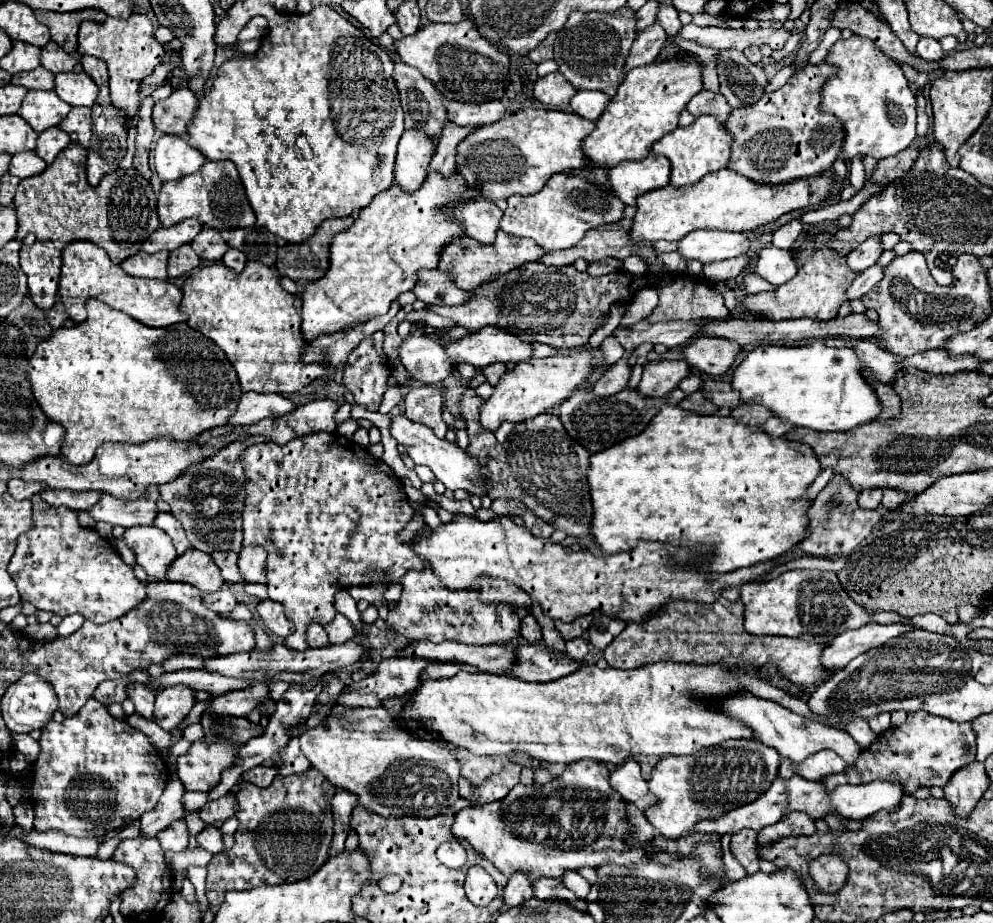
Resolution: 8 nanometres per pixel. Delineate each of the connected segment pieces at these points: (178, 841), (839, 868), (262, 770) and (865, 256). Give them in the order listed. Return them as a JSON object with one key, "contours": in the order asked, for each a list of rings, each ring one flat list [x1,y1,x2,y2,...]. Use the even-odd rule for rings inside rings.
{"contours":[[[185,820,171,822,165,830,161,830,157,834,157,838,159,838,163,850,175,850,175,852,179,852,179,850,187,848,187,844,189,844,187,842,189,832,187,832,187,826,185,826]],[[823,854,815,858,815,862,811,862,811,876,821,890,837,892,847,878,847,866,841,862,841,858]],[[255,766,247,772,243,772,243,780,253,782,257,786,269,786,275,776,277,776,277,770,269,768,269,766]],[[879,236,869,238,847,254,847,264,851,266,853,272,863,272,875,264,875,260,879,258,881,252,883,252,883,246,879,244]]]}

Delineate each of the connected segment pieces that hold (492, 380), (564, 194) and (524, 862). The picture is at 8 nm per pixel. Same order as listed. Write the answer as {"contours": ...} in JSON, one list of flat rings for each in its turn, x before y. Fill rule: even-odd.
{"contours":[[[495,364,495,366,487,366,487,370,483,370,483,372,485,372,485,376,487,376,487,382,495,386,495,384,503,378,503,374,507,372,507,366]],[[553,174,547,184,531,196,509,196,507,210,501,218,501,228,507,234,523,236,535,240,545,250,559,250,575,246,583,234,595,226,609,224,623,218,623,204,611,194,611,190,597,188,595,184,567,176,567,174],[585,182,585,184,583,184]],[[595,760,573,762,571,766,567,766,567,770,561,776,553,778,545,786,517,784,499,802,459,810,455,814,451,832,455,834,455,838,465,840,481,858,489,860,505,876,511,876,513,872,523,870,523,872,533,874,533,878,539,878,539,876,559,878,565,870,579,870,581,866,597,868,609,860,613,860,621,866,635,864,645,856,645,850,631,850,621,842,623,834,627,834,625,802,609,786,607,774,609,774,609,770,603,768,601,764,597,764],[545,838,551,838,551,846,543,844]]]}

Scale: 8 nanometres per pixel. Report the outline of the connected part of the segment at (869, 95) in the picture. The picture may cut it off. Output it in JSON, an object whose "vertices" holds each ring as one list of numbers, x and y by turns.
{"vertices":[[853,34,851,38,839,38,827,52,825,62,833,64,837,72,821,88,823,112,829,112,837,118,843,128,841,158,851,162,857,156,887,158,905,150,915,132,915,94,909,88,909,82,903,74,903,68,885,56,873,40]]}

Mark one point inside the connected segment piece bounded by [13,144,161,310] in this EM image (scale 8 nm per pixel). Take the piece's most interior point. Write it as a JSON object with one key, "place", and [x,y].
{"place":[59,206]}

